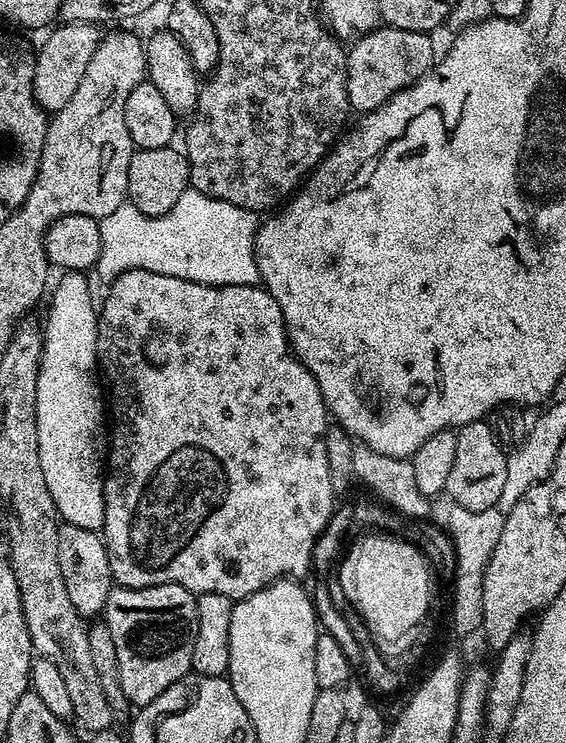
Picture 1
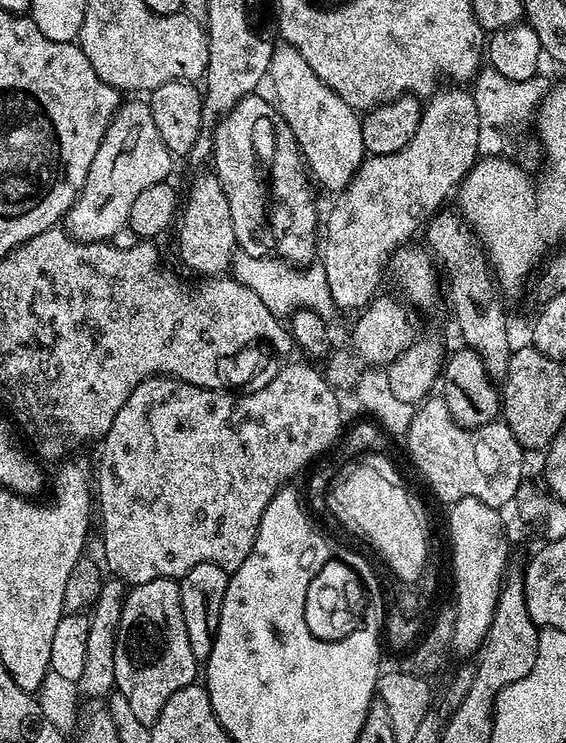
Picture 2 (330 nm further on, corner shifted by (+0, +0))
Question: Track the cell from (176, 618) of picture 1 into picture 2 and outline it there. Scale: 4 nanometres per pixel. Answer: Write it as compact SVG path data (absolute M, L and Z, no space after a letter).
M175 579L155 580L137 584L128 588L128 597L122 606L122 622L116 631L116 649L114 650L115 691L126 698L130 711L138 717L138 722L149 726L156 723L162 714L162 706L170 702L178 690L194 683L198 676L198 662L194 650L190 650L190 638L186 638L186 621L182 619L180 585Z

